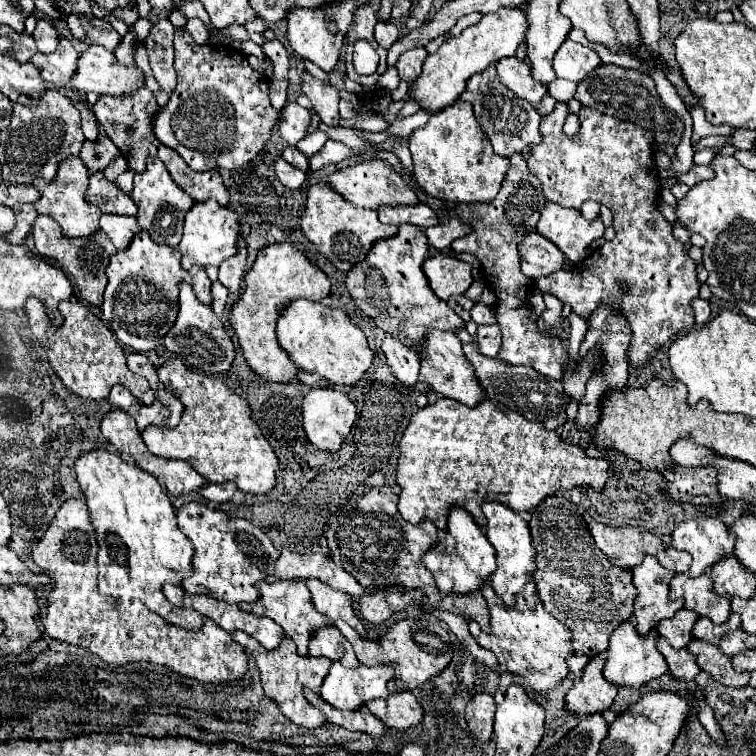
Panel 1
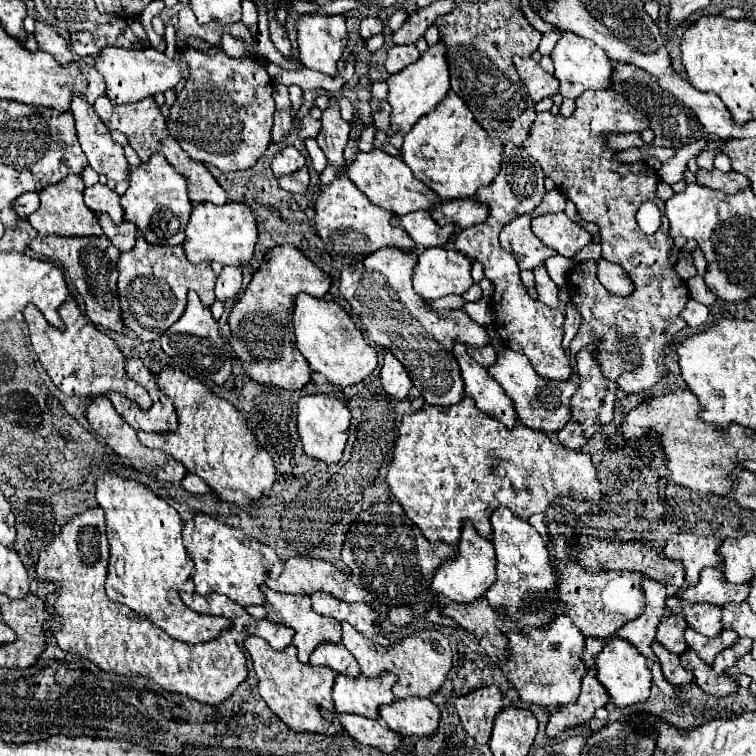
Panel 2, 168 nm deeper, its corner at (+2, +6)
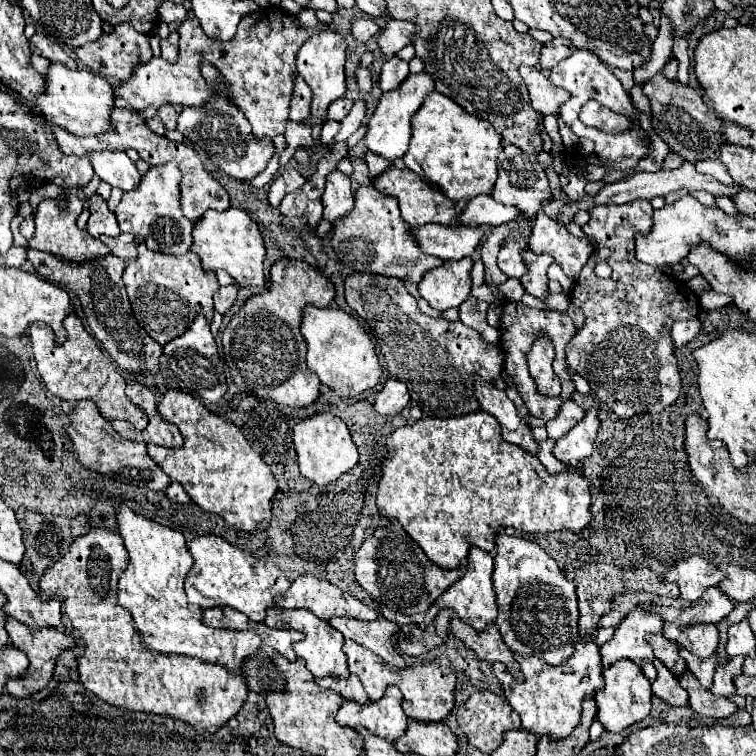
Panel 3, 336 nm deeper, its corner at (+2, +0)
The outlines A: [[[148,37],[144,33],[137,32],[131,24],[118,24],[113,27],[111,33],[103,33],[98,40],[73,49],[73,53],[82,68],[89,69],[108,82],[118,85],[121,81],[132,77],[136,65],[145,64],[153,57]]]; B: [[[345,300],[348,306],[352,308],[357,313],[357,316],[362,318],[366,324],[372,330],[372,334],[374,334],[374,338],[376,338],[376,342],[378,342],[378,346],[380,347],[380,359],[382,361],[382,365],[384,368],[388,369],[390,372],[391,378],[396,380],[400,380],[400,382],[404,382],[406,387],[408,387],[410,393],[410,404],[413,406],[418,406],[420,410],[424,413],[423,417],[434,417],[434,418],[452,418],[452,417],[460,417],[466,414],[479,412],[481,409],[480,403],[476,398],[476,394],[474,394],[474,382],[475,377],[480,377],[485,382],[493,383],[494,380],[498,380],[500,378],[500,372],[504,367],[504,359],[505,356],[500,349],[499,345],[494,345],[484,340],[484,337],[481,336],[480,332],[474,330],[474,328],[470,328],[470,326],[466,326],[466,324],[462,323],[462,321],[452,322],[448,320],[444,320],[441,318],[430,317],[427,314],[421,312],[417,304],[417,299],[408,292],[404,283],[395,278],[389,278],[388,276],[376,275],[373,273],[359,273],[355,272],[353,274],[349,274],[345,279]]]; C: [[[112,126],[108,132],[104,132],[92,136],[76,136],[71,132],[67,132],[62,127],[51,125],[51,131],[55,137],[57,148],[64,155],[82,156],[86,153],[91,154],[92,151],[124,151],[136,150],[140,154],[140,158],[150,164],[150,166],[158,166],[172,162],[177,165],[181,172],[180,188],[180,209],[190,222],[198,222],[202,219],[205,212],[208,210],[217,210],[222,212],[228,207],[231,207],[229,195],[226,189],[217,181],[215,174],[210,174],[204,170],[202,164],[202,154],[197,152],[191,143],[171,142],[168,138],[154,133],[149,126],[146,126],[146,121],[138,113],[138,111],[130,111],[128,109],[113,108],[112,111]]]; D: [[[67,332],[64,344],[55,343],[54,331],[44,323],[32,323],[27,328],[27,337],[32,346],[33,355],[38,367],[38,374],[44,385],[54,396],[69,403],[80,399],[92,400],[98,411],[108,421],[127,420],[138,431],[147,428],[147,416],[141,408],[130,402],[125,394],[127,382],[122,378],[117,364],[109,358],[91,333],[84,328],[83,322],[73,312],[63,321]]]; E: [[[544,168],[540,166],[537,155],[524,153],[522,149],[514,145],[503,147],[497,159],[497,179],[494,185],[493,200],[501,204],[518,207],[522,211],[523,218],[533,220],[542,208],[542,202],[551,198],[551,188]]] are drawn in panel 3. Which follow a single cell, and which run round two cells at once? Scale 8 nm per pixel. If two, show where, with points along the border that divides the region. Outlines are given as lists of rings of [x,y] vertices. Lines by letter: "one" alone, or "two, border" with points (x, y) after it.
A: one
B: one
C: one
D: one
E: one

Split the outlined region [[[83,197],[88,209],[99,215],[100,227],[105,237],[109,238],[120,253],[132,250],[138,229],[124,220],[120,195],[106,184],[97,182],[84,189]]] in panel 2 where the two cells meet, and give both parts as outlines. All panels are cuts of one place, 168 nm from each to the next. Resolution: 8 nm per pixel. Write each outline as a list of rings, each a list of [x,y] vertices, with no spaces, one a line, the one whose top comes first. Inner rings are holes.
[[[96,184],[87,187],[83,192],[84,203],[93,213],[106,213],[116,224],[124,222],[124,211],[120,204],[120,195],[112,191],[106,184]]]
[[[106,213],[99,215],[99,223],[105,237],[109,238],[109,241],[120,250],[120,253],[132,250],[138,233],[137,226],[126,221],[116,224]]]

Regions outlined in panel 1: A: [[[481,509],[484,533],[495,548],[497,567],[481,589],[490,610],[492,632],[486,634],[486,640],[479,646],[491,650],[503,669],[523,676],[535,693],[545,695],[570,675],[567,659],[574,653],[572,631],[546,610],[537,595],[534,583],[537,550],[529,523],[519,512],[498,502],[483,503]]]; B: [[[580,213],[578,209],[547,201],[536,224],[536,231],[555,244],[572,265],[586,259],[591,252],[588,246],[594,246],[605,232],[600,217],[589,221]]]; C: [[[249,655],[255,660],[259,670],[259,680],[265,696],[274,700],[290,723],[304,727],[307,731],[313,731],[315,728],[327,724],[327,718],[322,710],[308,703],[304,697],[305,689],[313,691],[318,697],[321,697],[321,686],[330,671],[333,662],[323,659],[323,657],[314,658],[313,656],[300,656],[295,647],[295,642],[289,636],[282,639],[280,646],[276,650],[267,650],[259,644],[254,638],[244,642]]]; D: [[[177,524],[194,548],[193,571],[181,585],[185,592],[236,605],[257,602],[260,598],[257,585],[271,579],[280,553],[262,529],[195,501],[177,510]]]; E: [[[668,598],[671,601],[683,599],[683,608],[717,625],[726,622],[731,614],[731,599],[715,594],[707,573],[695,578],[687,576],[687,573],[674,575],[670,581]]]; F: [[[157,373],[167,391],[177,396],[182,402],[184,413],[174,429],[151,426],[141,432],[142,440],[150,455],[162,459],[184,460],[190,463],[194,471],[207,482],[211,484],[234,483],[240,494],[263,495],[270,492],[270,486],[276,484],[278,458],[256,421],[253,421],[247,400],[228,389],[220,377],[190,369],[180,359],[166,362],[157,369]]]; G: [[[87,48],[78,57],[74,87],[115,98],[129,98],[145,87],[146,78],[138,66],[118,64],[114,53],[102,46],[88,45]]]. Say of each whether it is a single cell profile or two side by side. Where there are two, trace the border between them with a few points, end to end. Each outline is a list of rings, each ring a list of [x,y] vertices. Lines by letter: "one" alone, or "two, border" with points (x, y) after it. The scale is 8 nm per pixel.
A: two, border (489, 580), (493, 591), (506, 605), (512, 605), (520, 596), (533, 609), (539, 599)
B: one
C: one
D: one
E: one
F: one
G: one

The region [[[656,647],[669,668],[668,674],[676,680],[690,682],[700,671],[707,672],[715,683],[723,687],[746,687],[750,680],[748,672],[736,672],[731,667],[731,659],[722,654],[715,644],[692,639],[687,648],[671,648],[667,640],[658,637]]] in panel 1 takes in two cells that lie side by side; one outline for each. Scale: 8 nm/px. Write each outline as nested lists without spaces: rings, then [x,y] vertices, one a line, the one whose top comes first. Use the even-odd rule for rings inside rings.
[[[658,637],[656,640],[656,647],[669,668],[668,674],[676,678],[676,680],[685,680],[690,682],[695,680],[696,675],[699,674],[700,667],[695,664],[695,656],[689,655],[687,648],[677,650],[671,648],[667,640]]]
[[[692,639],[687,651],[689,655],[695,656],[695,664],[698,664],[701,671],[707,672],[715,683],[735,689],[749,684],[750,674],[734,671],[731,667],[731,659],[727,659],[715,644]]]

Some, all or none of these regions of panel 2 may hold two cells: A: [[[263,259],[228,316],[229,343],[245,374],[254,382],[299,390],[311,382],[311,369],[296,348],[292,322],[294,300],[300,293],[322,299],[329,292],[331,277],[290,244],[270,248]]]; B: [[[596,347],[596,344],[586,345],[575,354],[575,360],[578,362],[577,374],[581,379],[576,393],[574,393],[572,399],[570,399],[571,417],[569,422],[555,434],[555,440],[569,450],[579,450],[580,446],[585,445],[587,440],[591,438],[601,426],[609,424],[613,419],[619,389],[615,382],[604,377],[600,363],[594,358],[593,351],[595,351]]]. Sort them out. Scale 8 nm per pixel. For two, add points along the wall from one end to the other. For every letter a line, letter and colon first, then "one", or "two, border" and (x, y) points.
A: one
B: one

